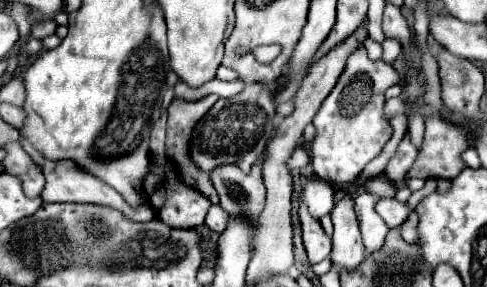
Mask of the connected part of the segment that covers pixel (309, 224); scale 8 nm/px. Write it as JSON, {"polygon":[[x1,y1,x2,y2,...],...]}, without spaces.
{"polygon":[[305,204,299,208,299,220,301,220,301,236,303,236,303,246,307,250,309,262,317,264,325,260,331,252,331,238,325,236,319,220,311,218]]}

